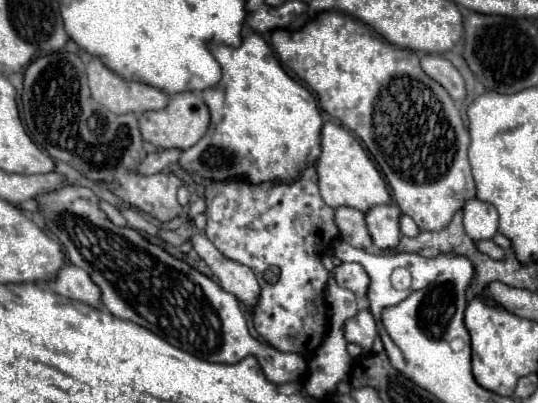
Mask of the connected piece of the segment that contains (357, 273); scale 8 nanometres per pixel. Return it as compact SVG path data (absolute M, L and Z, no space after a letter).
M340 263L338 267L332 269L332 275L340 287L350 289L358 297L366 295L370 279L368 279L364 267L360 267L358 263Z

